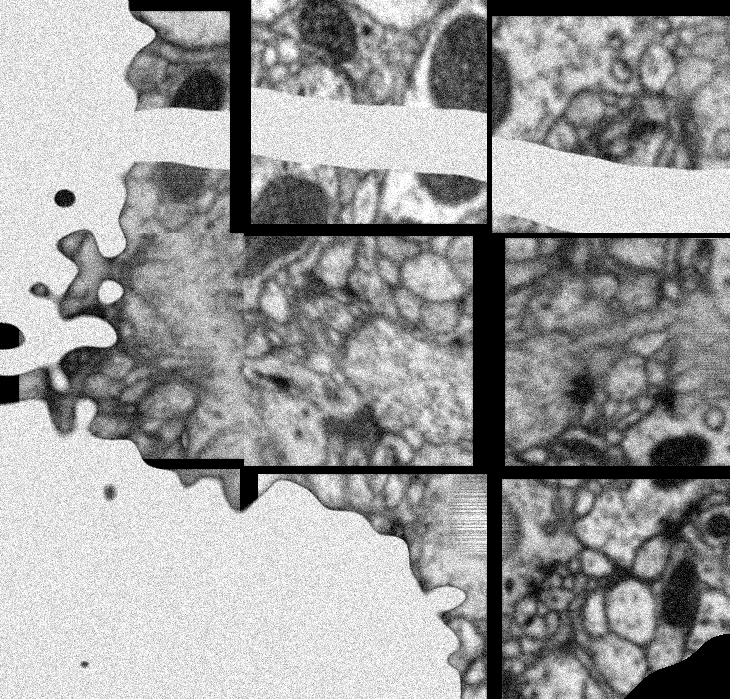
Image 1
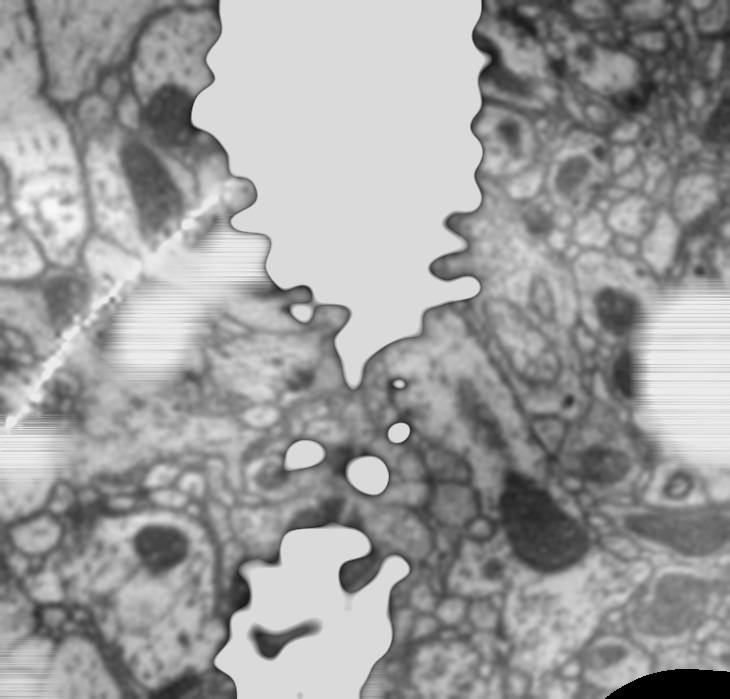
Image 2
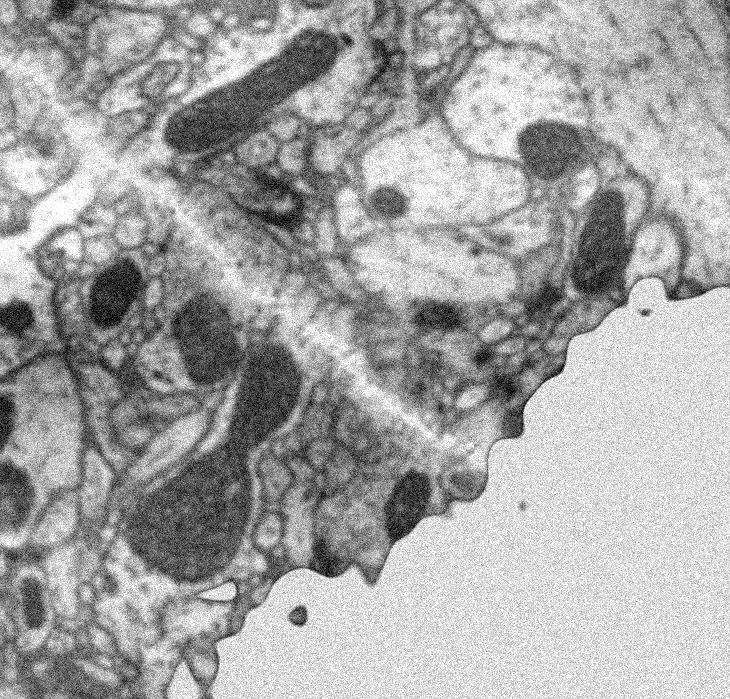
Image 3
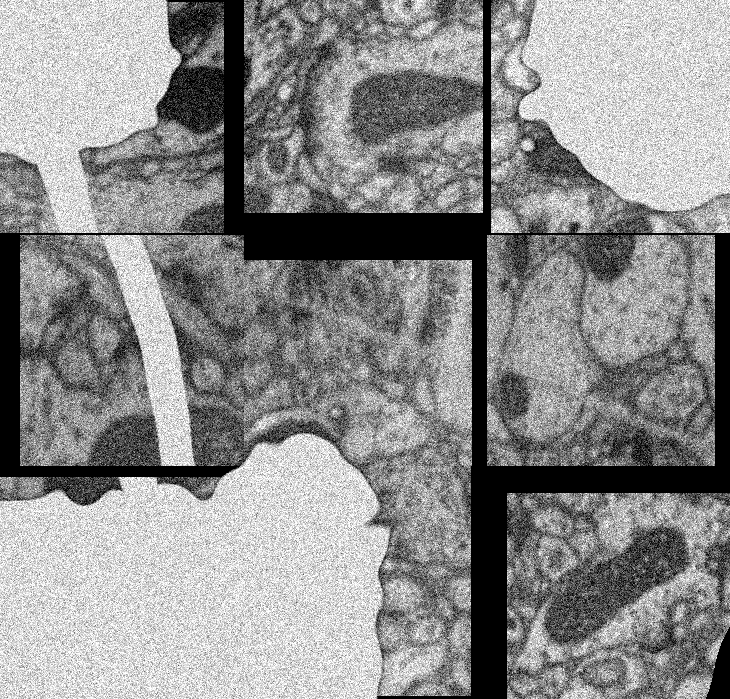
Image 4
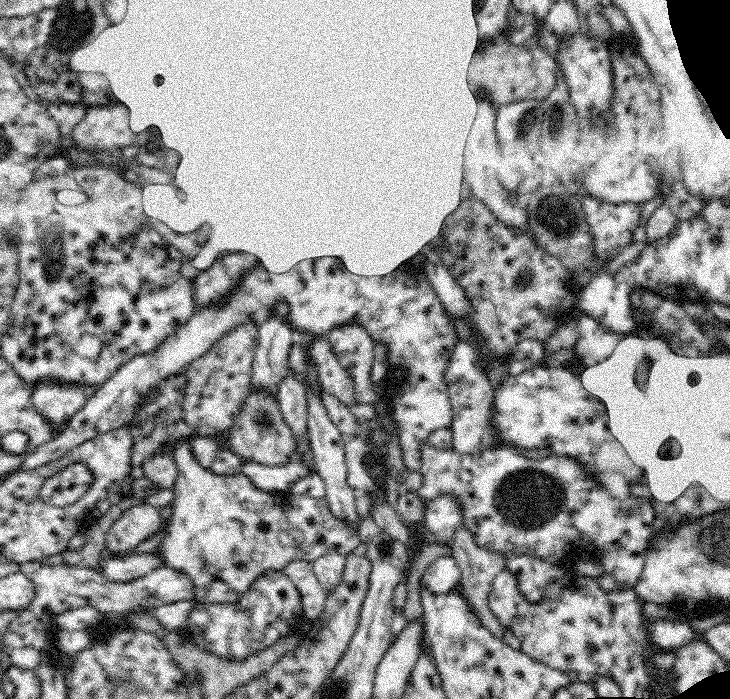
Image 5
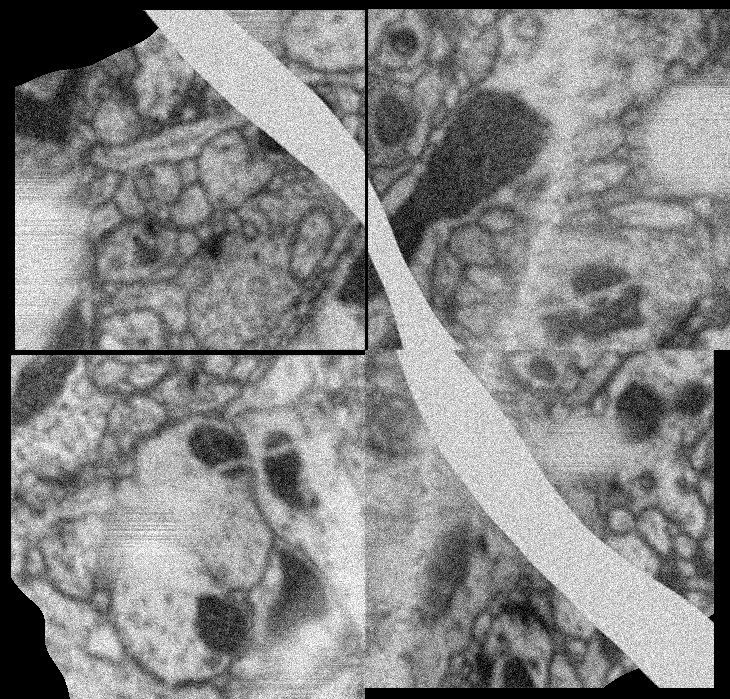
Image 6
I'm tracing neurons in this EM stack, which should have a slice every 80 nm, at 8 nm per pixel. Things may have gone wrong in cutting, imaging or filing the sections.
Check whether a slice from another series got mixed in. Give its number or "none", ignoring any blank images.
5

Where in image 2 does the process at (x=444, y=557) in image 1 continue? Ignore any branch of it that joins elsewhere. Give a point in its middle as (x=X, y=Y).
(x=139, y=409)

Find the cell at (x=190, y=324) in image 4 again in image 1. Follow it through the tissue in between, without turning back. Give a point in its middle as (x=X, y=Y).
(x=430, y=276)

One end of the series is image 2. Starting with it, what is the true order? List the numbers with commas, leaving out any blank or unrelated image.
2, 6, 4, 3, 1

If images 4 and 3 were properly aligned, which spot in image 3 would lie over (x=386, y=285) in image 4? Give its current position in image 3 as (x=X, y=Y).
(x=436, y=371)

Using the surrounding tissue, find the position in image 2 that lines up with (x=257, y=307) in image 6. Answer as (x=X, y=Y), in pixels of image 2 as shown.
(x=476, y=253)

